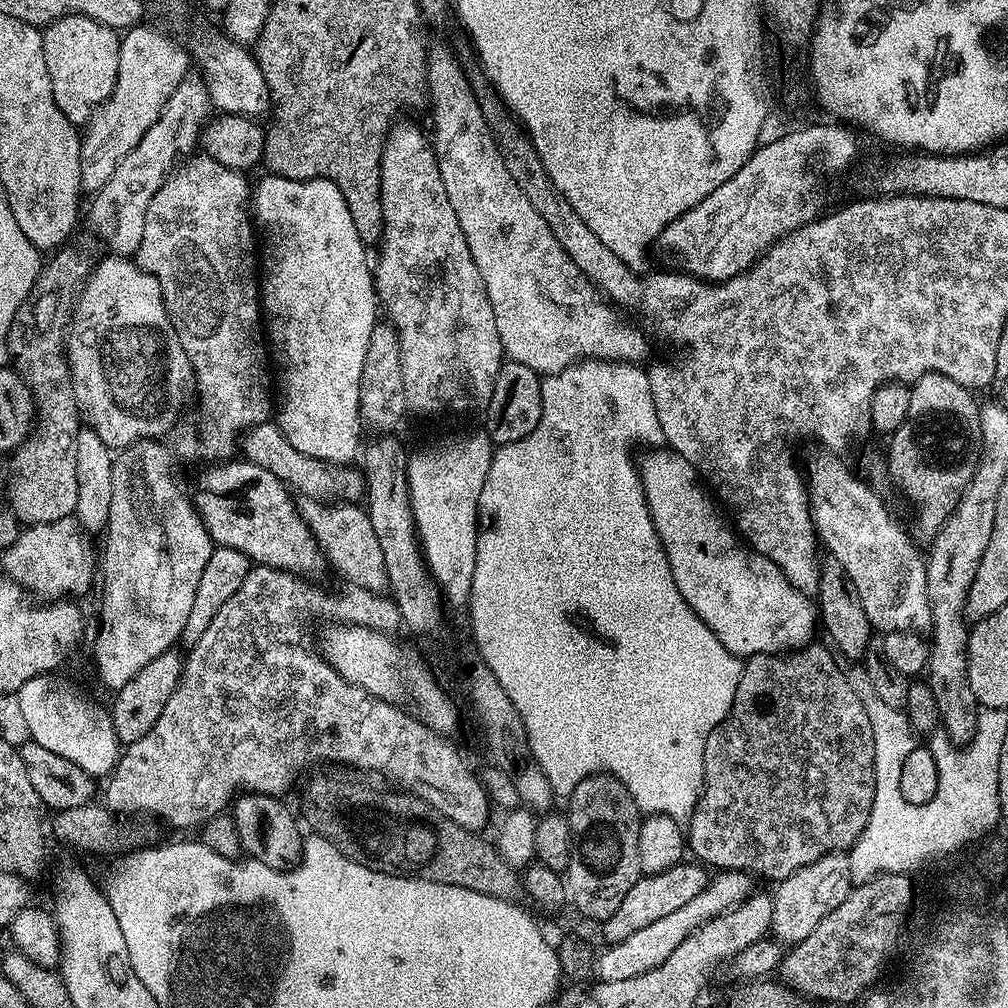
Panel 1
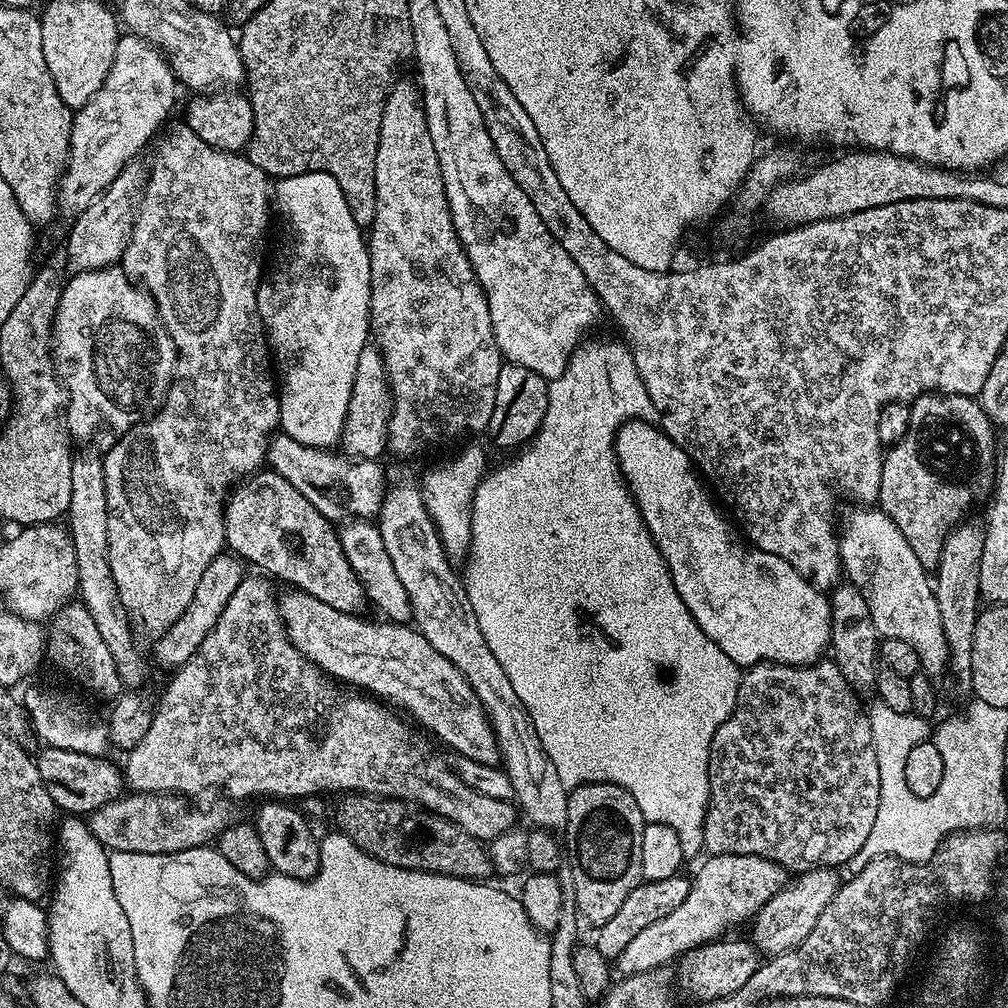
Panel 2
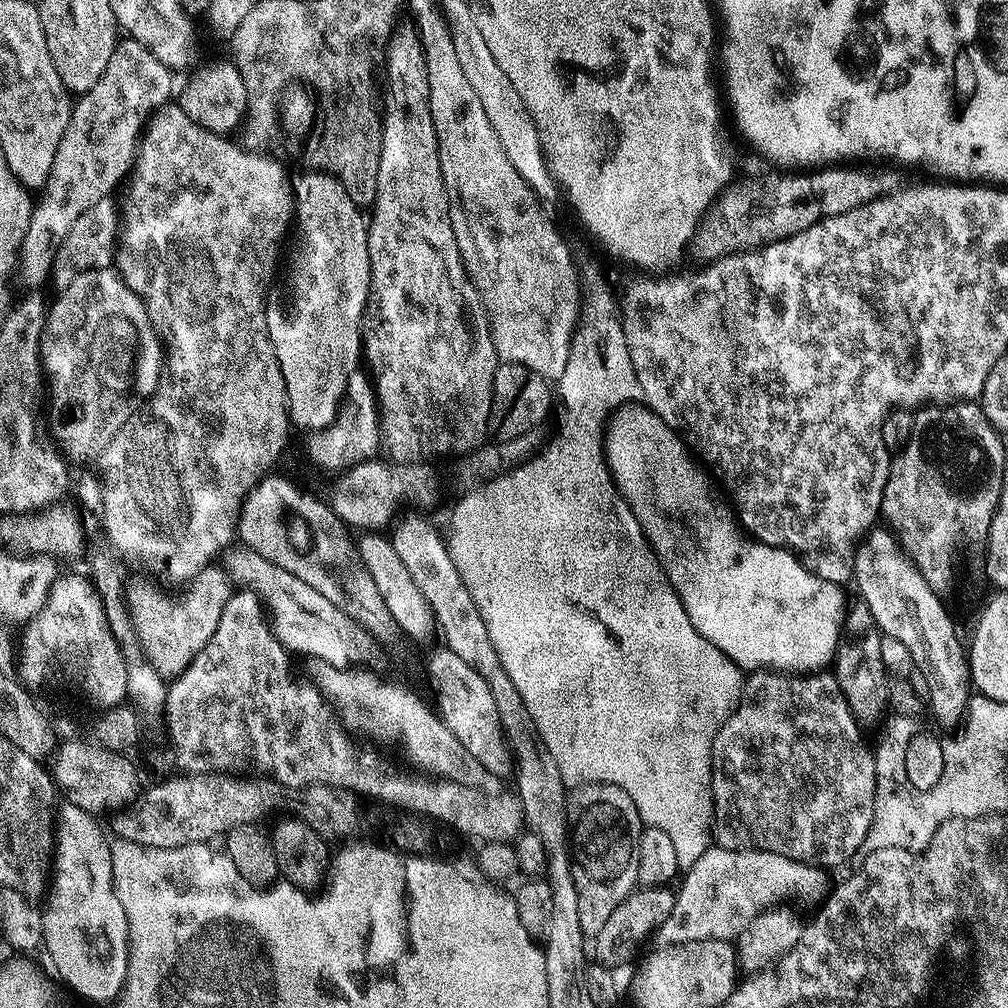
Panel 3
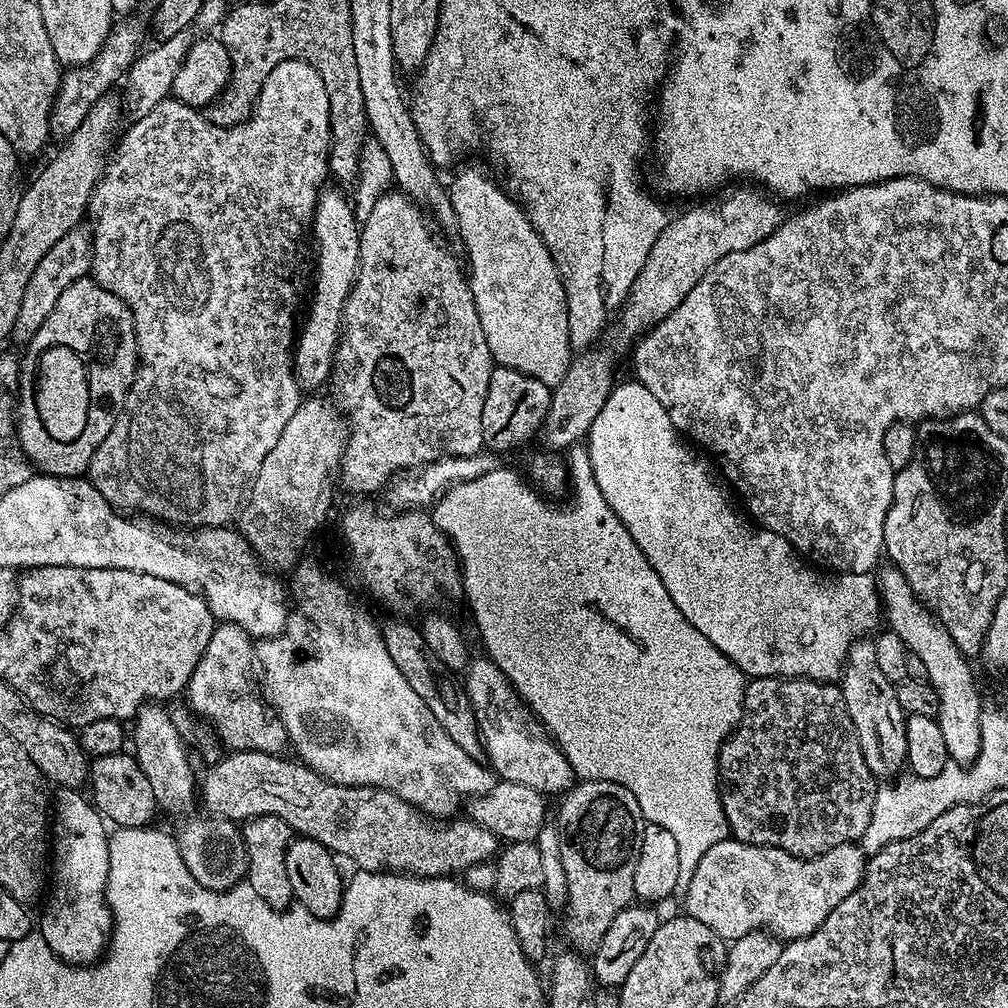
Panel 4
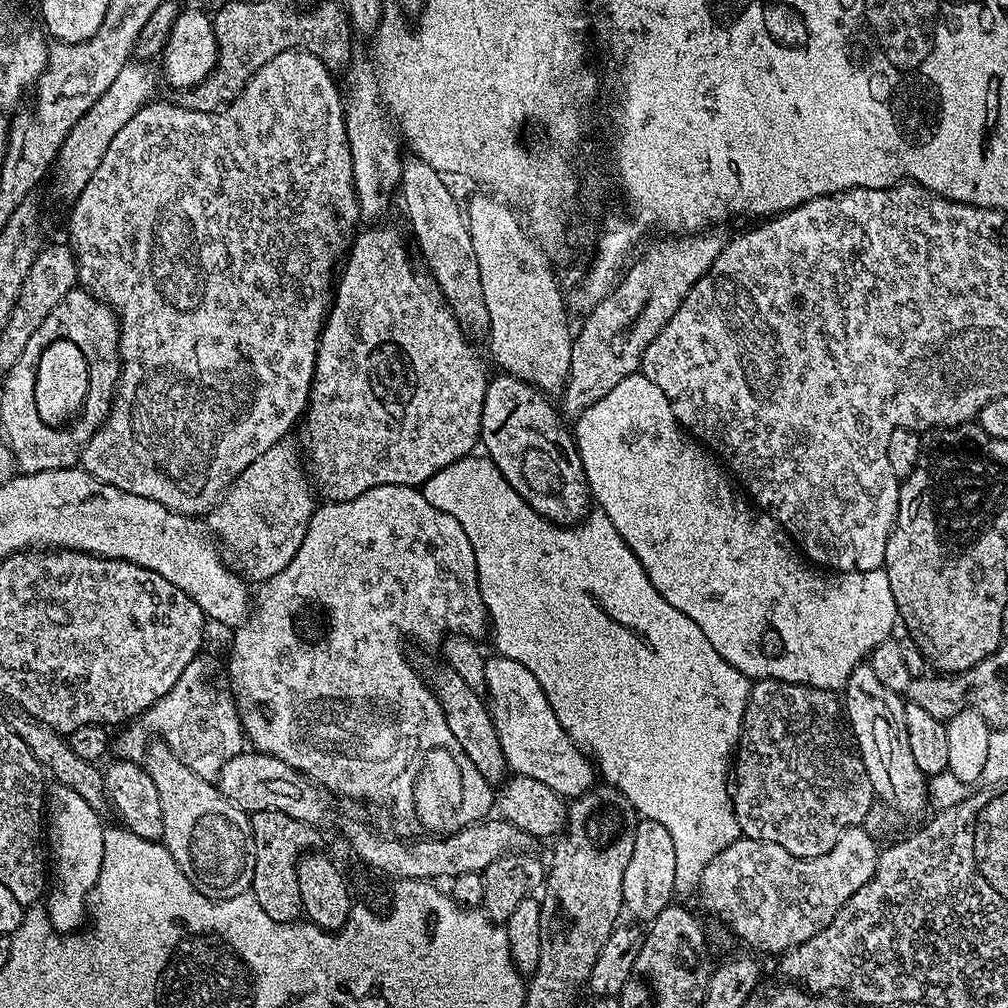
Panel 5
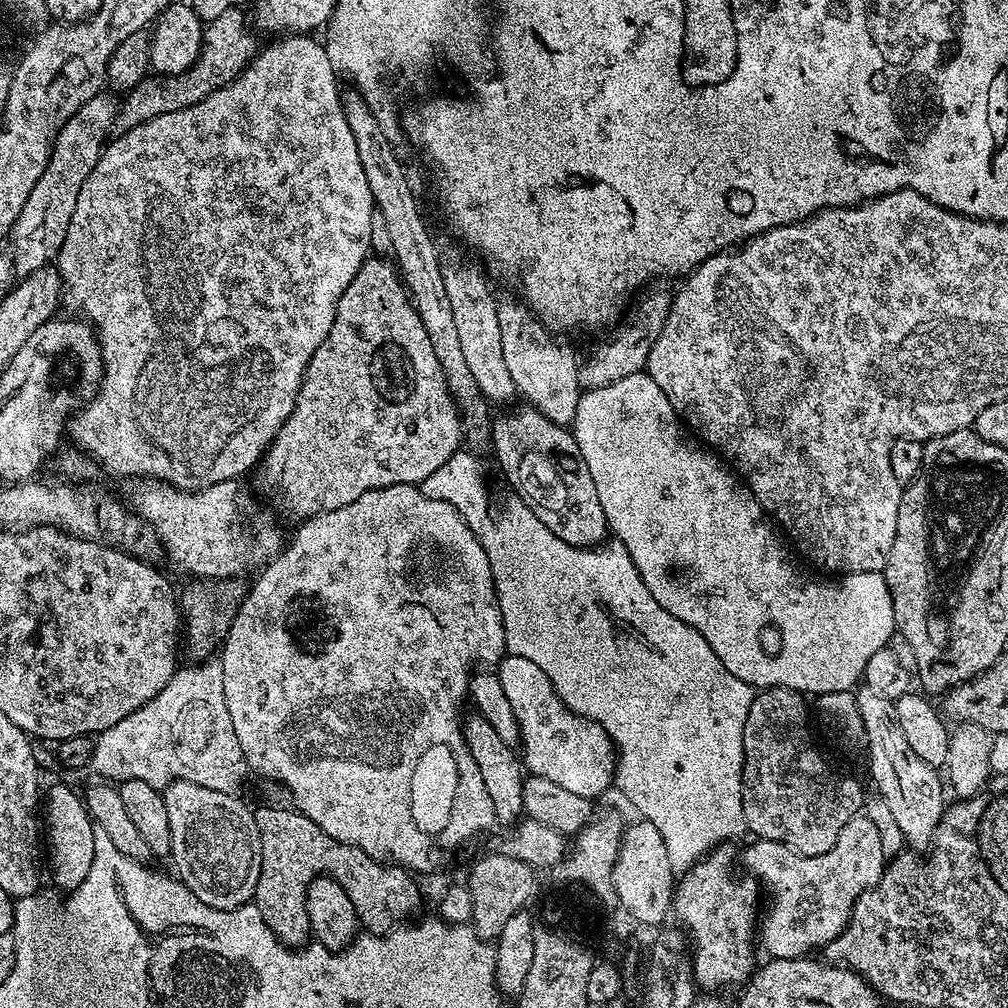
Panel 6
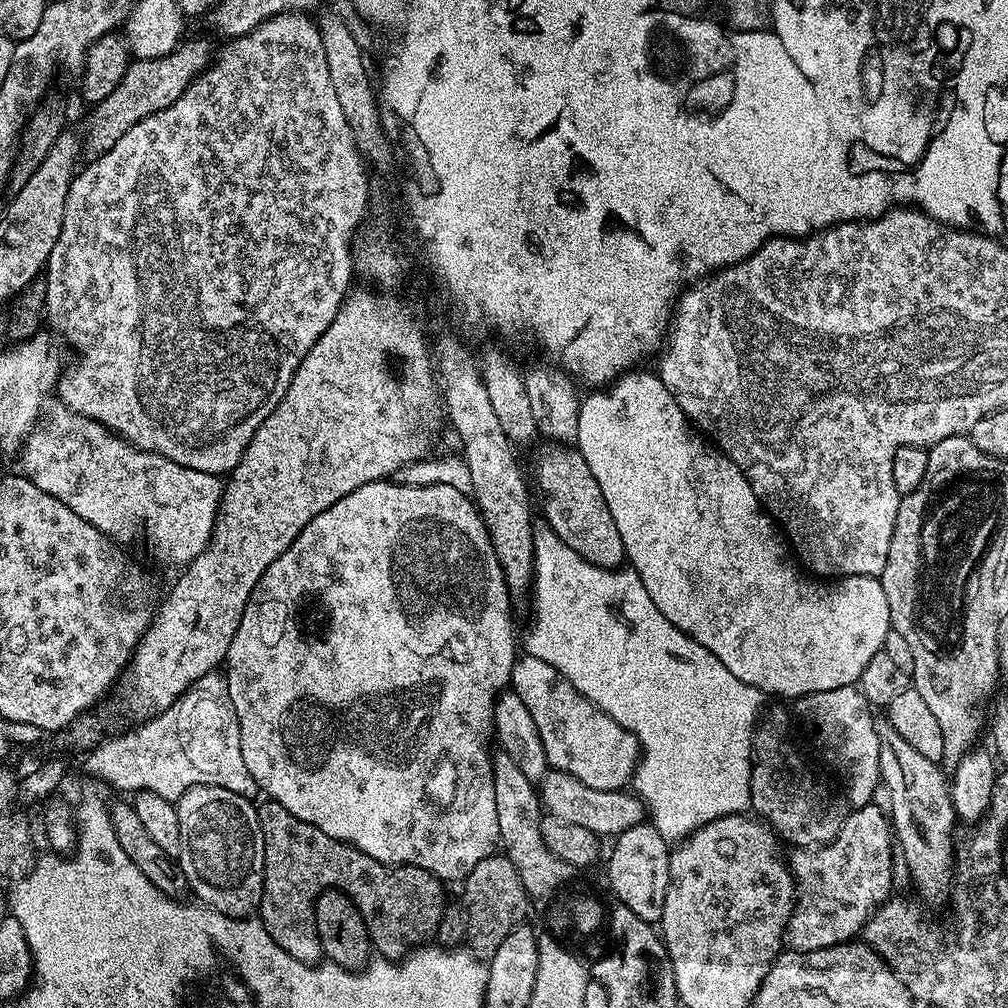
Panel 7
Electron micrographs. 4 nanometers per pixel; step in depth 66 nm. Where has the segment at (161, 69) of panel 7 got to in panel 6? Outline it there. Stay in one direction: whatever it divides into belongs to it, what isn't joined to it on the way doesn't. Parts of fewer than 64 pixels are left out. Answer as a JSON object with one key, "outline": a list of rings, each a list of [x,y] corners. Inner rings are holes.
{"outline":[[[239,7],[227,8],[225,12],[218,14],[218,18],[207,21],[200,56],[187,72],[180,72],[177,76],[149,74],[138,81],[119,105],[114,123],[115,131],[129,132],[142,122],[153,120],[167,112],[189,108],[234,79],[258,51],[256,36],[252,33],[253,25],[249,17],[245,13],[244,17],[240,11]]]}

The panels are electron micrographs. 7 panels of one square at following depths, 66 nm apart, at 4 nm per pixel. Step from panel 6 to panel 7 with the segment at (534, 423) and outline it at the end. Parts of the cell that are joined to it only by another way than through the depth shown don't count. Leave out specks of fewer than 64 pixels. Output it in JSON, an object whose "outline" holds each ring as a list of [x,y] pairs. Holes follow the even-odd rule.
{"outline":[[[544,442],[540,448],[540,461],[536,464],[536,484],[540,487],[540,504],[544,507],[547,527],[565,544],[570,546],[574,554],[578,554],[586,562],[603,568],[619,568],[626,557],[622,546],[622,534],[618,534],[618,526],[614,526],[614,518],[610,514],[610,506],[606,506],[606,498],[602,498],[602,486],[598,486],[598,478],[586,466],[586,458],[572,446],[559,442]]]}

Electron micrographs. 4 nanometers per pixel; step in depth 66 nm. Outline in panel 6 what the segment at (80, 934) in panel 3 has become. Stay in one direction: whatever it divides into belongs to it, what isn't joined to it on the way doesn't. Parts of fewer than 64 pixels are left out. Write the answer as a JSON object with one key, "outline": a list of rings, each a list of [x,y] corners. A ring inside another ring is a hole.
{"outline":[[[68,784],[47,785],[42,796],[42,824],[46,829],[46,860],[52,863],[52,876],[63,890],[71,890],[84,879],[93,860],[93,823],[83,795]]]}

